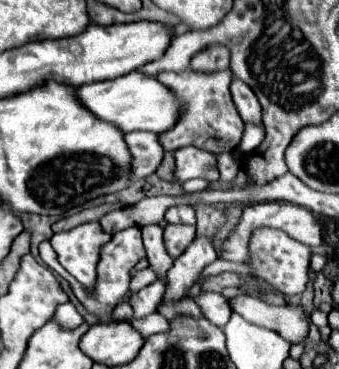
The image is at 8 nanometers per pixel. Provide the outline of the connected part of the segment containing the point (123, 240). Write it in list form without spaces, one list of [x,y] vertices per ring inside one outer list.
[[[135,226],[135,228],[125,228],[123,232],[113,234],[111,242],[105,244],[105,246],[103,246],[103,252],[101,252],[101,260],[99,260],[99,266],[97,266],[97,274],[99,274],[99,276],[97,276],[95,292],[87,294],[87,292],[83,292],[81,284],[79,284],[73,276],[69,276],[67,270],[57,262],[57,254],[55,254],[55,250],[51,248],[49,242],[41,242],[41,244],[39,244],[39,254],[41,254],[41,260],[43,260],[51,270],[55,270],[61,278],[65,278],[65,280],[69,282],[73,294],[75,294],[77,300],[85,306],[85,310],[87,310],[89,314],[97,316],[99,322],[103,322],[103,324],[111,324],[111,322],[115,322],[115,318],[113,318],[113,310],[121,304],[123,296],[129,292],[131,268],[133,268],[141,258],[145,258],[143,242],[141,242],[141,228],[139,228],[139,226]]]

